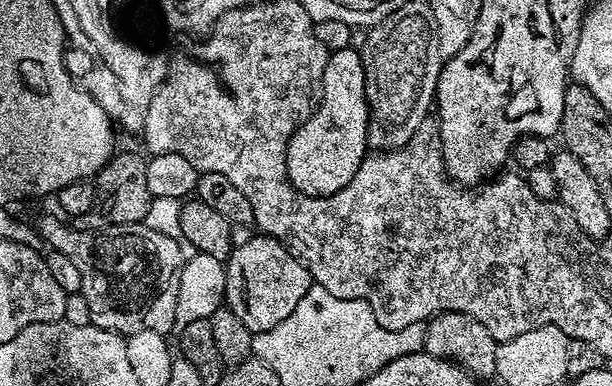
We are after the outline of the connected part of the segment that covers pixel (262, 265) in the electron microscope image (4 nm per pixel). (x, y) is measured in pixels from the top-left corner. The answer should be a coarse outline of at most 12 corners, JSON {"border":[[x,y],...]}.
{"border":[[279,240],[225,261],[225,306],[252,334],[285,322],[313,283]]}

